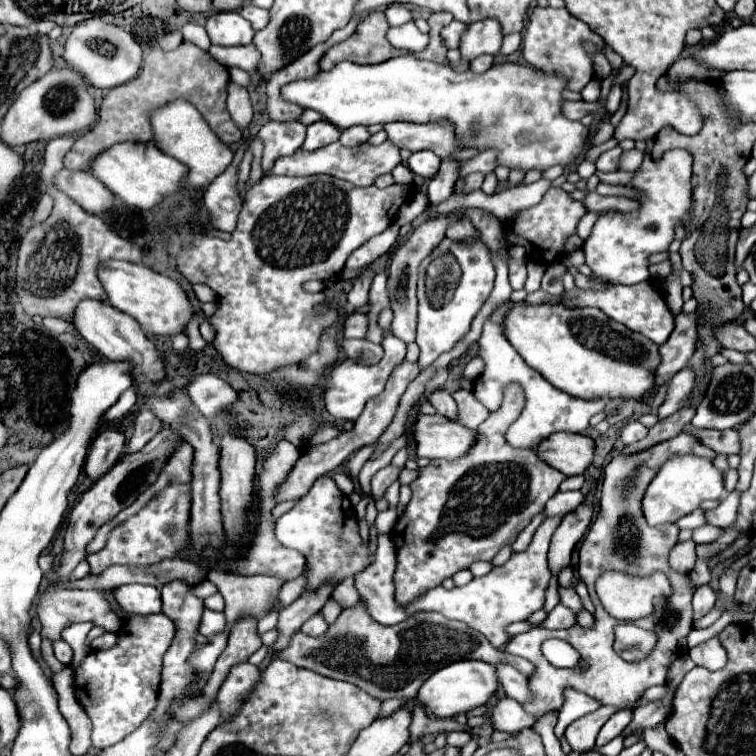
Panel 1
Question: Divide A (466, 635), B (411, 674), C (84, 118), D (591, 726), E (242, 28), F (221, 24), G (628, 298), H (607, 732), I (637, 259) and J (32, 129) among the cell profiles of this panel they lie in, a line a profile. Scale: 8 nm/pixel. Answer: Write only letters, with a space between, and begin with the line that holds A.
A B
C J
D
E F
G
H
I

